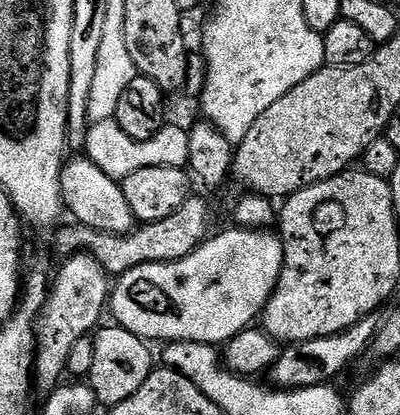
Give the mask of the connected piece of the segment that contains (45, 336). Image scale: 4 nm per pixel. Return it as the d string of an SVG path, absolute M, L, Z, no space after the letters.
M75 253L65 262L55 281L53 278L44 309L36 320L34 371L37 390L39 387L43 393L55 391L63 382L72 348L76 346L76 341L80 341L80 337L91 334L103 322L102 311L104 315L112 294L111 276L107 275L93 253Z

